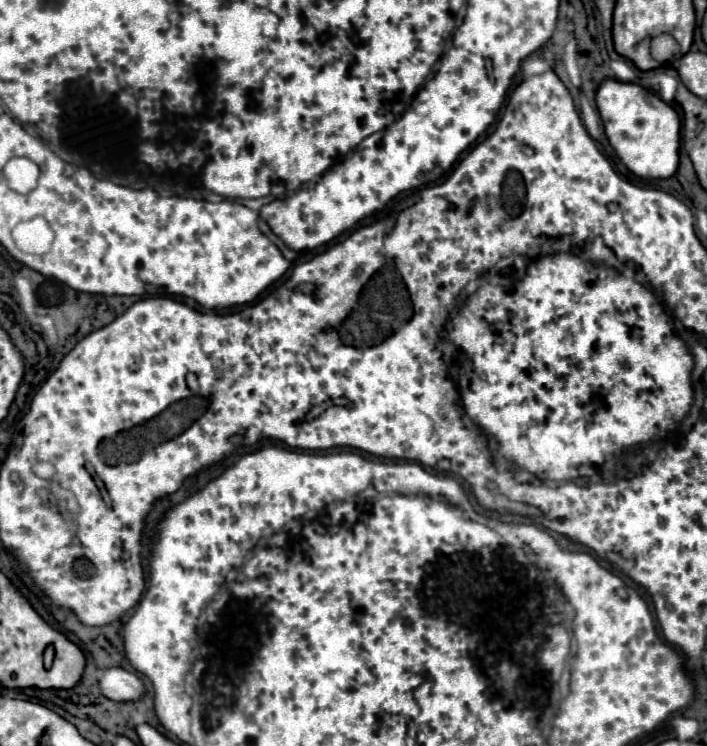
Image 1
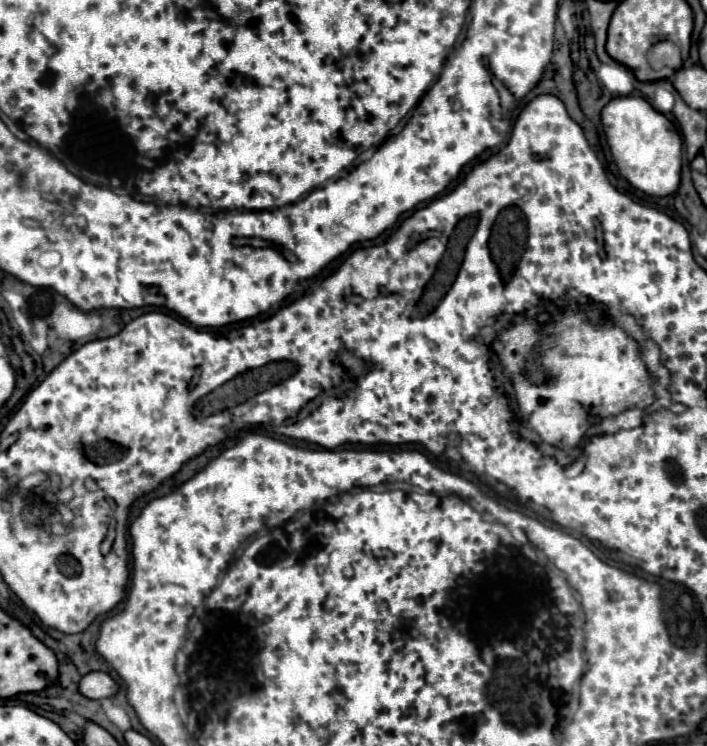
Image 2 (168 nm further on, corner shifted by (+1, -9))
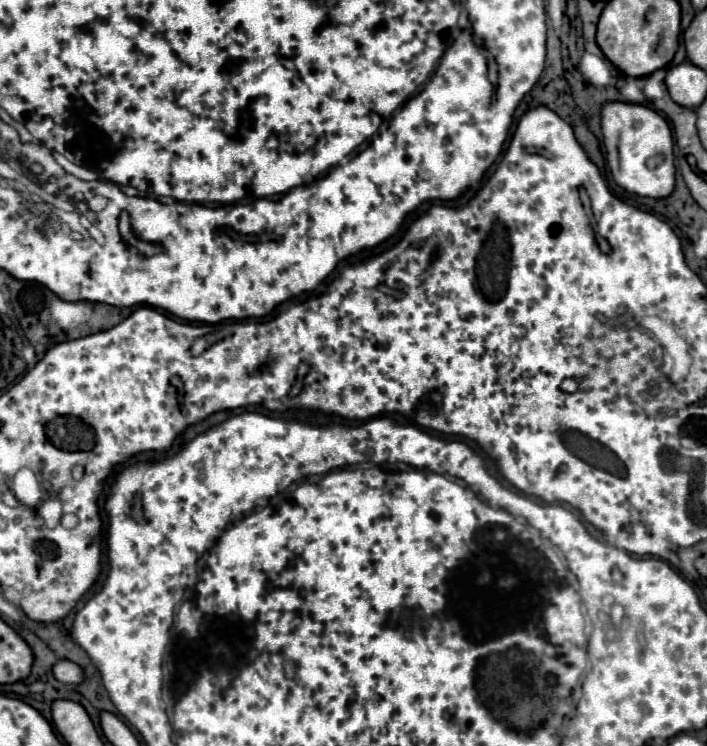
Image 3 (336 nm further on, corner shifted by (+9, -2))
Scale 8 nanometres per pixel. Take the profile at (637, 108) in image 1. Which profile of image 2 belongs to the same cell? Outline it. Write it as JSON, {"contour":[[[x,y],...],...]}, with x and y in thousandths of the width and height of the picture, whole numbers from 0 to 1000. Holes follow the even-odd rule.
{"contour":[[[876,129],[867,131],[850,150],[850,164],[859,180],[859,190],[870,220],[884,241],[918,260],[946,263],[960,252],[963,241],[963,182],[955,169],[929,150],[912,131]]]}

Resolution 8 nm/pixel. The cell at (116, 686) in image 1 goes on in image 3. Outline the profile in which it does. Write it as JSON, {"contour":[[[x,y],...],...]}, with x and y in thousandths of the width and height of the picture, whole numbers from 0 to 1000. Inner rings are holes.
{"contour":[[[95,883],[78,889],[75,905],[81,913],[95,916],[95,918],[115,918],[117,916],[117,897],[109,889],[95,886]]]}

